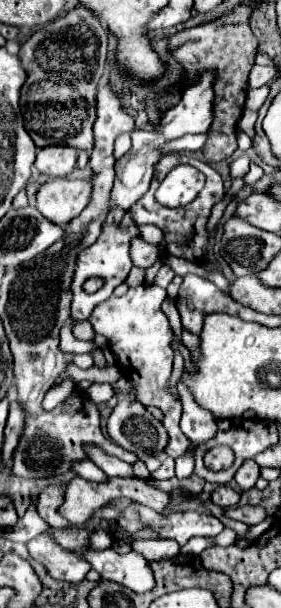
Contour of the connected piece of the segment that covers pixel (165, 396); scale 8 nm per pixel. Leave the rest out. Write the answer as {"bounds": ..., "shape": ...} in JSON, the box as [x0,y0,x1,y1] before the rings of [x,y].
{"bounds":[89,284,190,456],"shape":[[[141,284],[137,288],[129,288],[129,292],[121,298],[111,296],[103,304],[99,304],[89,322],[93,324],[93,330],[109,340],[111,352],[115,352],[117,368],[135,382],[135,398],[141,400],[141,404],[153,404],[163,410],[165,420],[163,426],[169,434],[169,444],[165,448],[167,456],[183,456],[190,447],[188,438],[183,436],[179,428],[179,416],[181,416],[181,400],[171,394],[169,390],[169,378],[173,368],[173,330],[169,326],[167,316],[163,314],[161,304],[167,298],[167,292],[155,284]]]}

